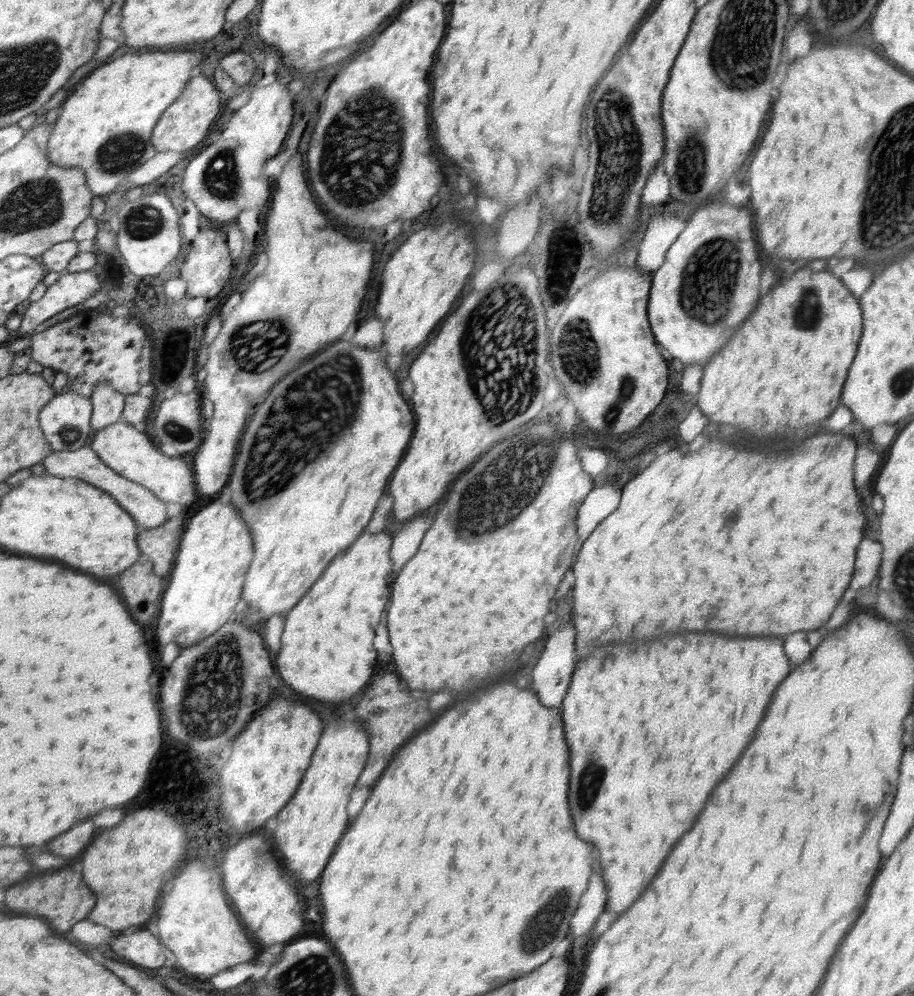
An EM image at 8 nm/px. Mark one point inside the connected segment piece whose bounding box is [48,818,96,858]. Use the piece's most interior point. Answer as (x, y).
(70, 843)

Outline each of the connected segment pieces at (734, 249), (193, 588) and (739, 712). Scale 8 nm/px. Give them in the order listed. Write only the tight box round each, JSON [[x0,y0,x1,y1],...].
[[647,200,762,368],[156,498,254,648],[562,632,790,916]]

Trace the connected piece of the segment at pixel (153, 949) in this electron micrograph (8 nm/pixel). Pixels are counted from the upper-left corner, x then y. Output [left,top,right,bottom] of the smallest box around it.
[111,929,166,968]

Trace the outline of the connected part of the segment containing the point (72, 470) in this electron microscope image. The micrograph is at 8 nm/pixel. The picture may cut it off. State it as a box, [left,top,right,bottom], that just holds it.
[39,447,168,530]

